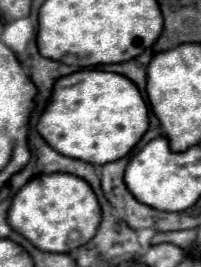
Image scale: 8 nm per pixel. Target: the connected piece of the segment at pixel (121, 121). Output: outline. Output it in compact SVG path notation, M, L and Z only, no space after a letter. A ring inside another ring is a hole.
M78 70L74 74L62 76L52 88L50 102L38 120L40 136L62 156L84 160L90 164L108 164L124 158L148 130L148 108L138 92L138 88L120 74L106 70Z

